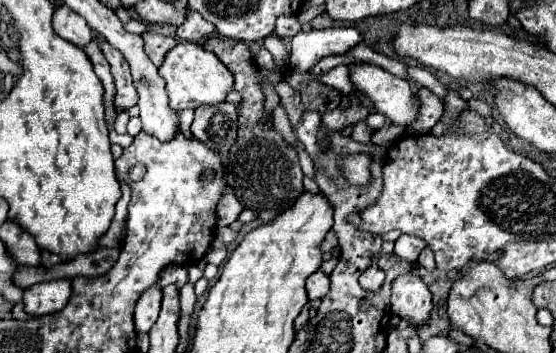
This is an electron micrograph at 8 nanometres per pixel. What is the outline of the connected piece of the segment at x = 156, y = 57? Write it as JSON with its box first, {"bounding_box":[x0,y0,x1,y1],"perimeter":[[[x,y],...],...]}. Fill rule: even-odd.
{"bounding_box":[142,30,178,64],"perimeter":[[[154,30],[144,32],[142,38],[144,38],[144,44],[146,44],[146,54],[148,54],[150,60],[156,62],[156,64],[160,64],[160,62],[162,62],[162,56],[166,56],[166,52],[172,50],[172,48],[178,44],[176,38],[164,36],[164,34],[154,32]]]}

